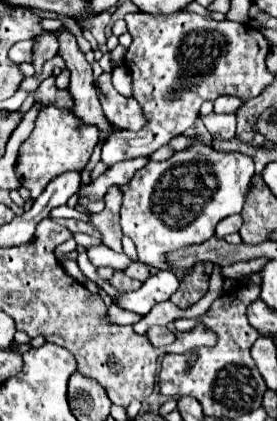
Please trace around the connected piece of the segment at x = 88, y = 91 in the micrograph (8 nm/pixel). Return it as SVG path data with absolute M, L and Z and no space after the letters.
M63 31L59 35L59 55L63 57L65 67L71 73L69 91L75 97L73 113L77 115L77 119L81 119L81 123L95 125L101 131L99 139L105 141L111 135L111 125L101 111L101 103L97 99L97 91L93 85L91 65L87 63L85 53L79 49L75 35L71 35L69 31Z

